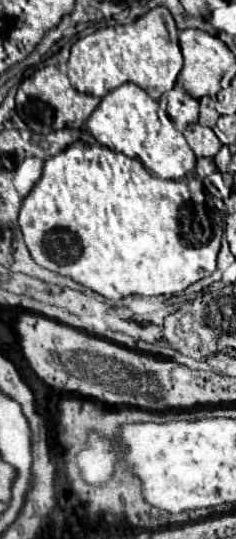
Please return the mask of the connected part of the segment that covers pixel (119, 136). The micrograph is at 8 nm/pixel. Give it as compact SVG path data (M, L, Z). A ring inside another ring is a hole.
M125 83L109 91L95 113L87 119L87 129L91 135L105 147L113 151L121 151L127 157L137 157L147 171L161 179L181 179L195 167L195 153L187 145L185 137L178 131L167 115L167 96L164 94L159 101L149 97L135 83ZM121 117L123 121L117 121Z

